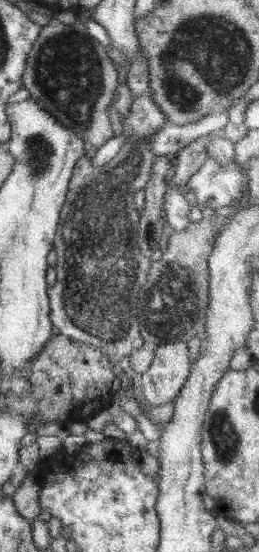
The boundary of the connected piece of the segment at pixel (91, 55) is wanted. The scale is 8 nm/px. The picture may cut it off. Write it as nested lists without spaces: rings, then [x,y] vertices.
[[[48,16],[50,22],[41,27],[37,41],[28,53],[24,74],[22,75],[22,95],[39,100],[39,104],[48,110],[66,128],[73,130],[82,140],[92,147],[100,148],[109,138],[114,136],[108,117],[108,106],[113,102],[118,87],[118,70],[112,59],[106,56],[104,46],[88,33],[77,32],[73,25],[64,24],[56,18]]]

